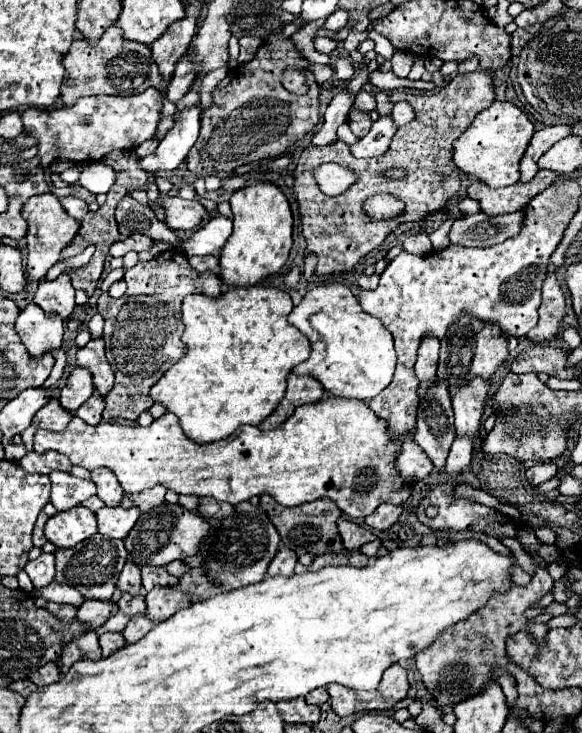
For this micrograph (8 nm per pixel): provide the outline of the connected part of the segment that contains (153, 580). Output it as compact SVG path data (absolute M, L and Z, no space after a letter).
M143 565L141 567L141 577L143 577L143 587L145 591L151 591L157 585L177 585L177 577L169 575L165 567L155 567L155 565Z

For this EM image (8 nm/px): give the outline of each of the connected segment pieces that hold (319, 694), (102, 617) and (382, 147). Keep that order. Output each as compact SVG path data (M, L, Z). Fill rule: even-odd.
M317 687L317 689L313 689L305 699L307 699L309 703L313 703L313 705L321 707L321 705L325 705L325 703L329 701L329 693L327 693L327 689L325 689L325 687Z
M87 599L79 609L77 609L77 619L83 623L91 623L89 629L101 627L111 615L119 611L117 603L113 601L101 601L101 599Z
M379 117L371 131L355 145L351 145L351 153L355 157L379 157L383 151L387 151L387 145L391 143L391 137L395 135L395 125L389 117Z

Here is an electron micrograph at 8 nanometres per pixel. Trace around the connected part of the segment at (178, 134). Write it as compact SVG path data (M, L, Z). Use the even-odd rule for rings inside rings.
M199 105L183 111L179 119L175 117L175 127L167 131L155 153L137 159L139 167L155 177L175 171L181 165L181 161L185 161L189 149L199 137L199 119Z

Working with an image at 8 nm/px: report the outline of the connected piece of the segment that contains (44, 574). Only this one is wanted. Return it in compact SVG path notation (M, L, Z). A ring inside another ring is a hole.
M41 553L37 559L25 565L25 571L33 585L49 585L55 575L55 557L51 553Z

